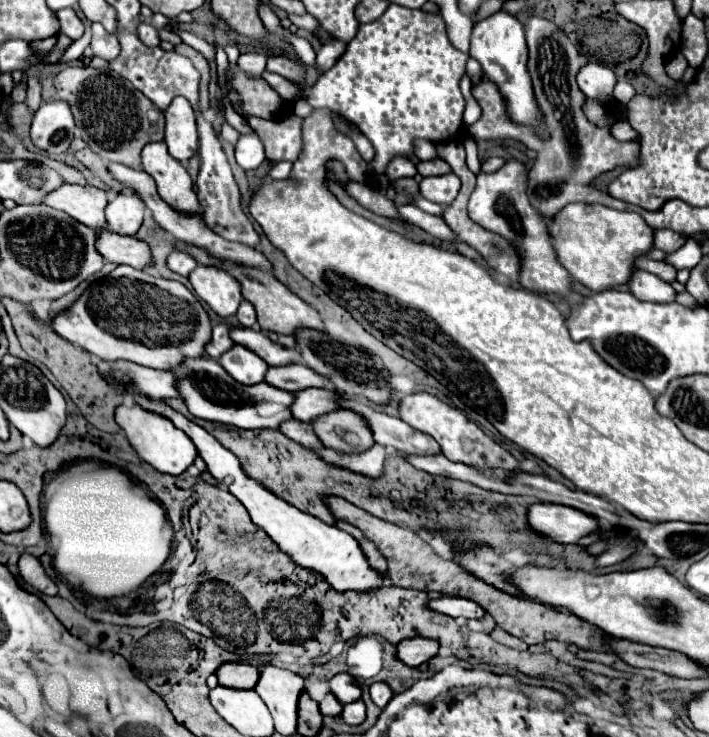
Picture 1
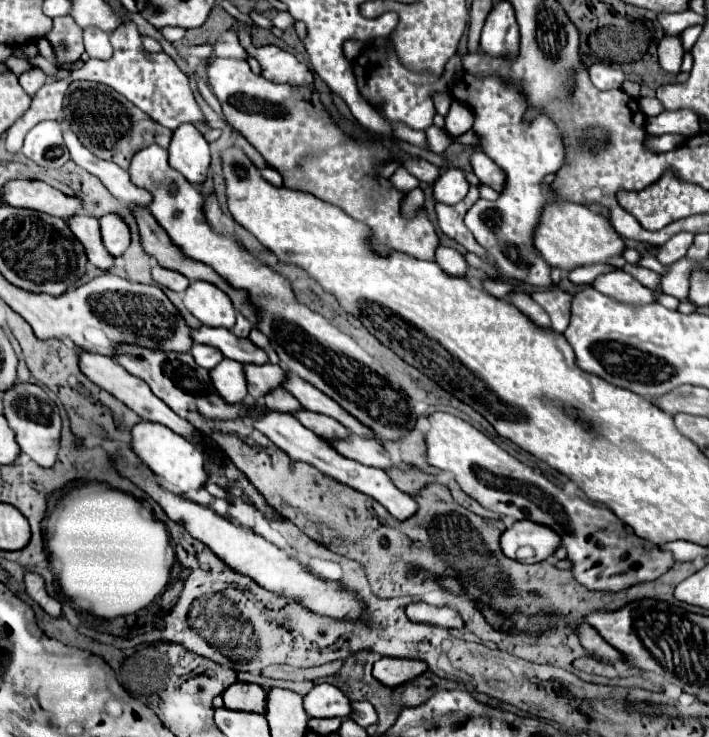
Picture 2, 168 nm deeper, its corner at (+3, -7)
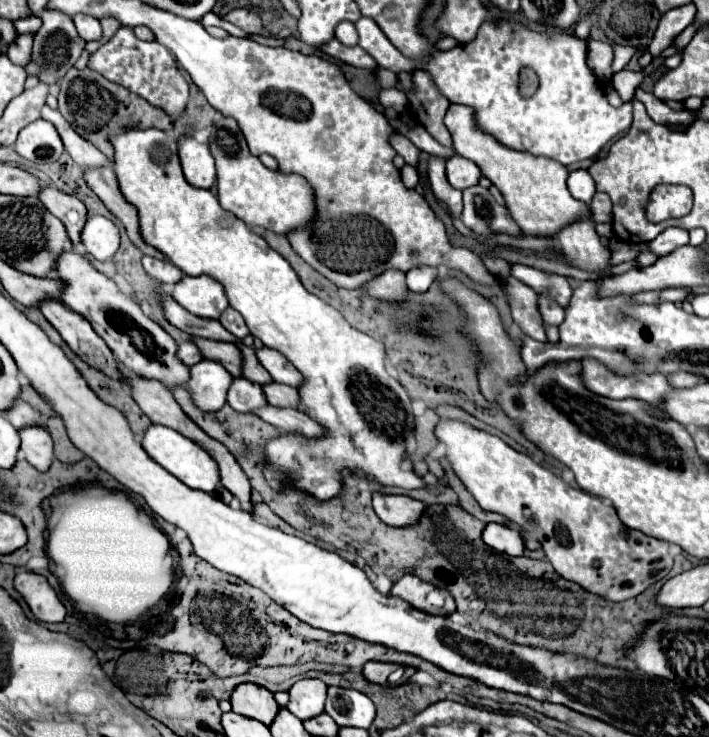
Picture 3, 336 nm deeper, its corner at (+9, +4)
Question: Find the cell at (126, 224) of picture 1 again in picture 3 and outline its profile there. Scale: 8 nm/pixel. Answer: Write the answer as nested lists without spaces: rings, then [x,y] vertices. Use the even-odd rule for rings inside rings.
[[[92,216],[82,228],[82,244],[88,256],[98,262],[108,262],[120,246],[118,226],[104,216]]]

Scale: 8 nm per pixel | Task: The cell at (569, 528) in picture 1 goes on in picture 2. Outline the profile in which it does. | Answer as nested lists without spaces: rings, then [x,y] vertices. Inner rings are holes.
[[[522,519],[502,533],[500,545],[510,559],[538,563],[554,555],[554,551],[562,545],[562,537],[548,527],[542,527],[542,523],[530,523],[528,519]]]

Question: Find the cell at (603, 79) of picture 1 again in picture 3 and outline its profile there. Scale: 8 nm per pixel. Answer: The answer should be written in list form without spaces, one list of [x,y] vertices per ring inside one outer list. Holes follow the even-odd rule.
[[[590,40],[588,42],[588,64],[594,70],[594,74],[608,82],[612,78],[612,46],[608,42],[598,42],[598,40]]]

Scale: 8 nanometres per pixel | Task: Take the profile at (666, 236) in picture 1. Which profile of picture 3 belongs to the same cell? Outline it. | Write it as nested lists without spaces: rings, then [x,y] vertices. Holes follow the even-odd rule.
[[[596,192],[589,205],[595,223],[609,223],[612,221],[612,202],[610,197],[601,192]]]

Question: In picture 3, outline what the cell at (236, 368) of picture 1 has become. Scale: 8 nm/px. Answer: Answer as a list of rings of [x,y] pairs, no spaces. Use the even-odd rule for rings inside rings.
[[[200,360],[190,368],[188,392],[196,408],[204,412],[218,412],[226,404],[226,392],[232,384],[232,376],[212,360]]]

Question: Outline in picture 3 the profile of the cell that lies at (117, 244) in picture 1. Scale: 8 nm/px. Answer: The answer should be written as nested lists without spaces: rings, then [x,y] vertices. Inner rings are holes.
[[[42,186],[38,194],[40,202],[52,212],[66,228],[74,246],[80,244],[80,232],[86,222],[86,206],[72,194],[66,194],[52,186]]]

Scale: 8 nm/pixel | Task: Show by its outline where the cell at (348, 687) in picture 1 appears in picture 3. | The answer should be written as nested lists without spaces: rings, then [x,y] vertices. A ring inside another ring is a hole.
[[[298,680],[290,688],[290,702],[286,708],[298,720],[310,720],[324,712],[326,700],[326,684],[320,680]]]

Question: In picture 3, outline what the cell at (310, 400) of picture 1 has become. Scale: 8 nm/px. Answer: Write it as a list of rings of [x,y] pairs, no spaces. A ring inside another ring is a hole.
[[[234,342],[238,348],[240,348],[240,352],[242,352],[242,376],[246,378],[246,380],[250,380],[250,382],[254,382],[254,384],[268,384],[268,382],[272,382],[272,378],[270,378],[270,374],[260,366],[260,362],[256,360],[256,354],[254,354],[254,348],[248,348],[248,346],[244,346],[242,342]]]

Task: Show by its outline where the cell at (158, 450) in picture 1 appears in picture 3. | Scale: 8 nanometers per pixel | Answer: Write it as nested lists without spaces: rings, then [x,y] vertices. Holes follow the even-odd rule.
[[[152,424],[146,430],[146,434],[142,436],[142,446],[144,446],[144,450],[148,452],[148,456],[154,462],[158,462],[170,474],[174,474],[188,488],[196,488],[196,490],[202,490],[202,492],[208,492],[208,494],[214,494],[220,488],[218,464],[198,444],[194,444],[192,440],[176,434],[172,428],[166,428],[166,426],[160,426],[160,424]]]

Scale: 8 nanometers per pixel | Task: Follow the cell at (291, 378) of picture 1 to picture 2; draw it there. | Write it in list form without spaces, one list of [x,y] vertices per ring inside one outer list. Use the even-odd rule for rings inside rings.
[[[244,365],[246,379],[248,379],[248,393],[254,401],[262,399],[266,393],[280,389],[284,379],[288,377],[288,371],[280,365]]]

